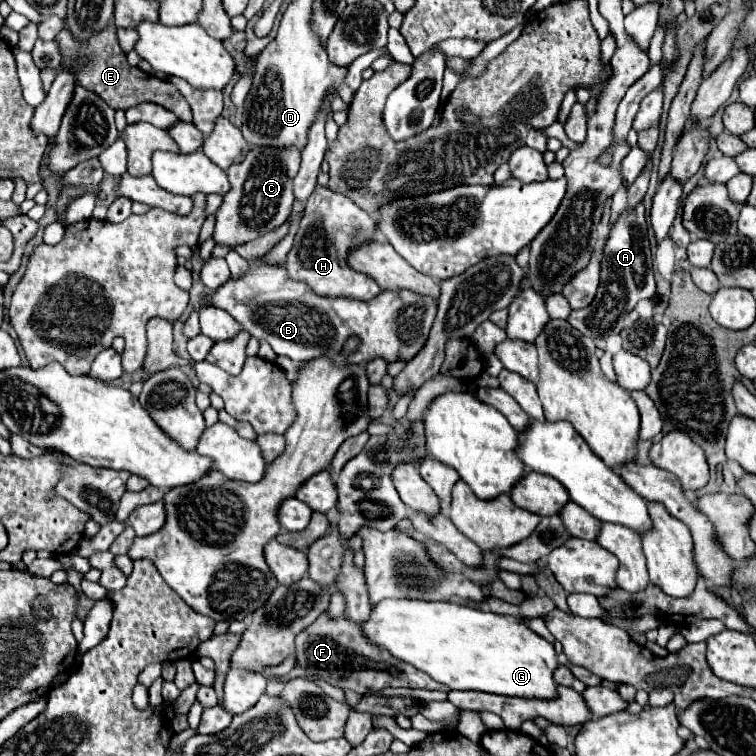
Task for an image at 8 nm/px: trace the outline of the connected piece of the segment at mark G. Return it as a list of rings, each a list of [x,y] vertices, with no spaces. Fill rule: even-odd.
[[[383,599],[379,601],[367,623],[363,623],[363,633],[371,639],[371,643],[385,647],[393,657],[411,663],[413,667],[417,667],[419,671],[425,671],[429,677],[433,677],[435,681],[447,685],[449,689],[459,689],[459,691],[483,691],[483,693],[495,693],[495,695],[505,695],[505,697],[525,697],[525,699],[555,699],[557,697],[557,681],[553,679],[553,671],[559,667],[557,661],[557,653],[553,649],[553,643],[545,641],[543,637],[539,637],[535,631],[531,631],[523,619],[519,617],[511,617],[511,615],[497,615],[491,611],[479,611],[475,607],[467,607],[467,605],[459,605],[459,603],[451,603],[451,601],[415,601],[415,599]]]

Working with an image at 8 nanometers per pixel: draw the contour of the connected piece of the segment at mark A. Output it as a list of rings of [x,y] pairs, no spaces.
[[[639,203],[633,209],[627,207],[609,231],[603,261],[601,261],[601,283],[593,303],[585,309],[571,311],[567,323],[591,339],[621,333],[623,319],[637,305],[637,301],[651,299],[655,295],[655,279],[653,279],[651,265],[653,259],[651,259],[649,239],[647,239],[645,205]]]

